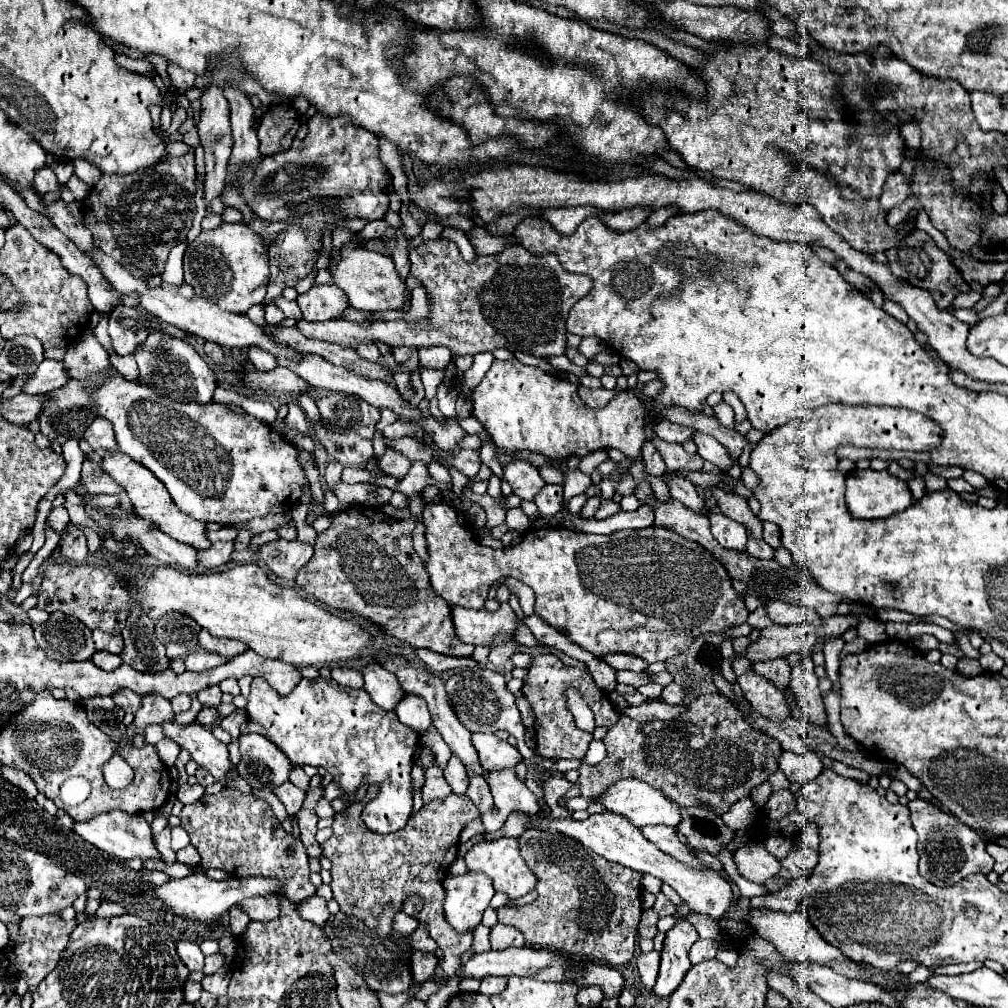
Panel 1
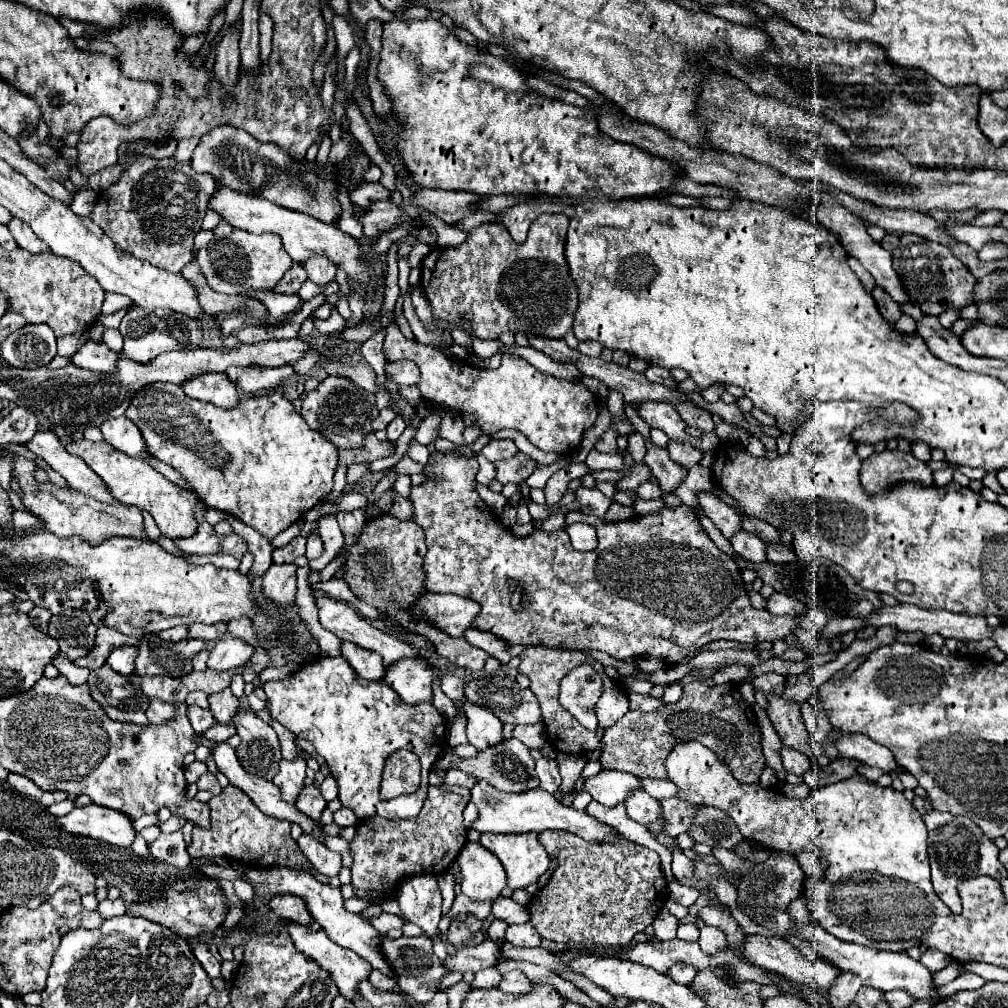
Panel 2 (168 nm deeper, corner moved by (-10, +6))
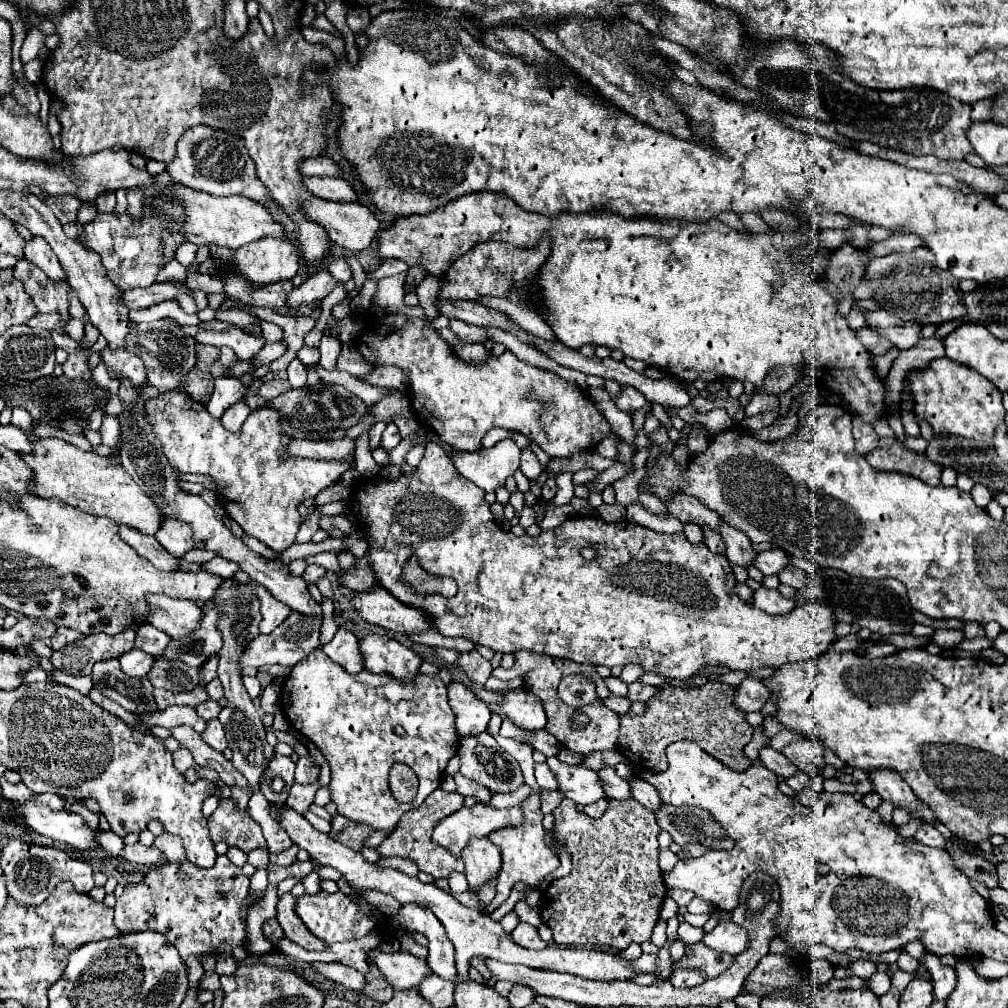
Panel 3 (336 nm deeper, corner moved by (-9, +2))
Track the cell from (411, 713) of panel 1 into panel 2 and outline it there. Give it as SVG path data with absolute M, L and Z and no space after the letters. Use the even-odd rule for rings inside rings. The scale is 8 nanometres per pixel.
M403 659L403 663L395 663L395 667L389 667L385 683L393 691L397 691L397 695L407 705L433 703L431 671L427 671L423 663L415 663L415 659Z

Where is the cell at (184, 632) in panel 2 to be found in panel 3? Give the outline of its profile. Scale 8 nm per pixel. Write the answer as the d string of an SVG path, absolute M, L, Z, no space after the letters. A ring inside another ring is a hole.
M142 623L142 627L138 627L138 633L136 633L136 649L142 649L144 653L152 655L152 657L158 657L166 643L170 641L170 637L166 637L166 633L158 631L156 627L152 627L150 623Z

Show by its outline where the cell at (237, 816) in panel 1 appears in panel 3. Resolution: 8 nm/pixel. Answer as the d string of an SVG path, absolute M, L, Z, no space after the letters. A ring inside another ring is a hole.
M220 799L218 809L208 817L210 841L224 841L230 847L240 847L250 853L256 847L266 847L260 825L246 813L234 807L232 799Z

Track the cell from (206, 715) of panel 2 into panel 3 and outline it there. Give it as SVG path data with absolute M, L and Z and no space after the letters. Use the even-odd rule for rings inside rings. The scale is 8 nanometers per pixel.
M168 707L164 711L142 713L142 715L138 715L138 719L148 729L152 729L152 727L174 729L178 725L188 725L196 733L202 733L204 727L206 727L206 721L202 717L198 717L196 709L192 709L192 707Z

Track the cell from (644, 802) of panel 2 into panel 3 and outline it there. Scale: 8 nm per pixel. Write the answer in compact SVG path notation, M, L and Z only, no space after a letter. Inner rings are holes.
M602 767L598 771L598 781L602 783L602 787L606 791L606 797L610 797L610 799L626 799L626 797L630 797L628 781L618 777L614 767Z

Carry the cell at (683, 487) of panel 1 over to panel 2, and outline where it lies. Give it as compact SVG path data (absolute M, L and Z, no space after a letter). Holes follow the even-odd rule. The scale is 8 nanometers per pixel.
M701 491L697 493L697 501L703 509L703 513L717 525L717 529L729 539L735 531L741 529L741 517L739 513L729 507L725 501L715 497L711 491Z

